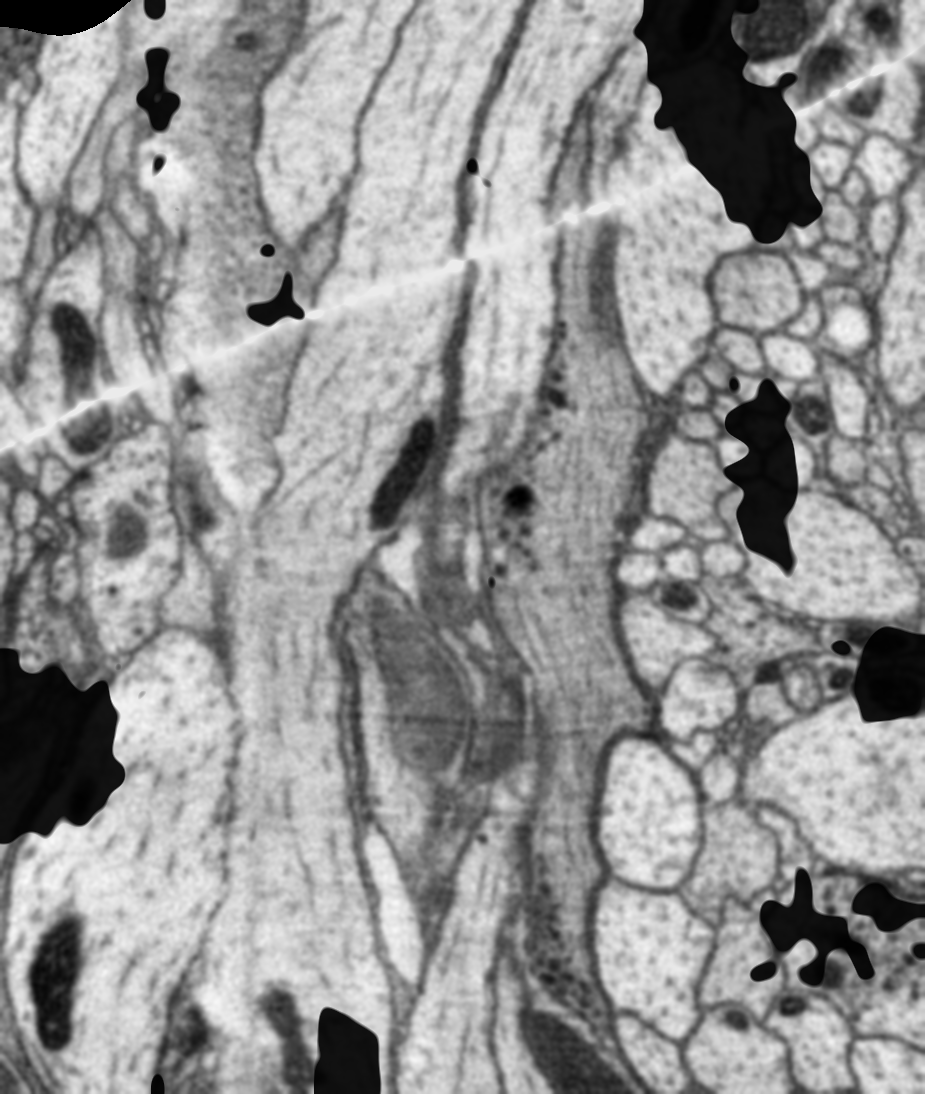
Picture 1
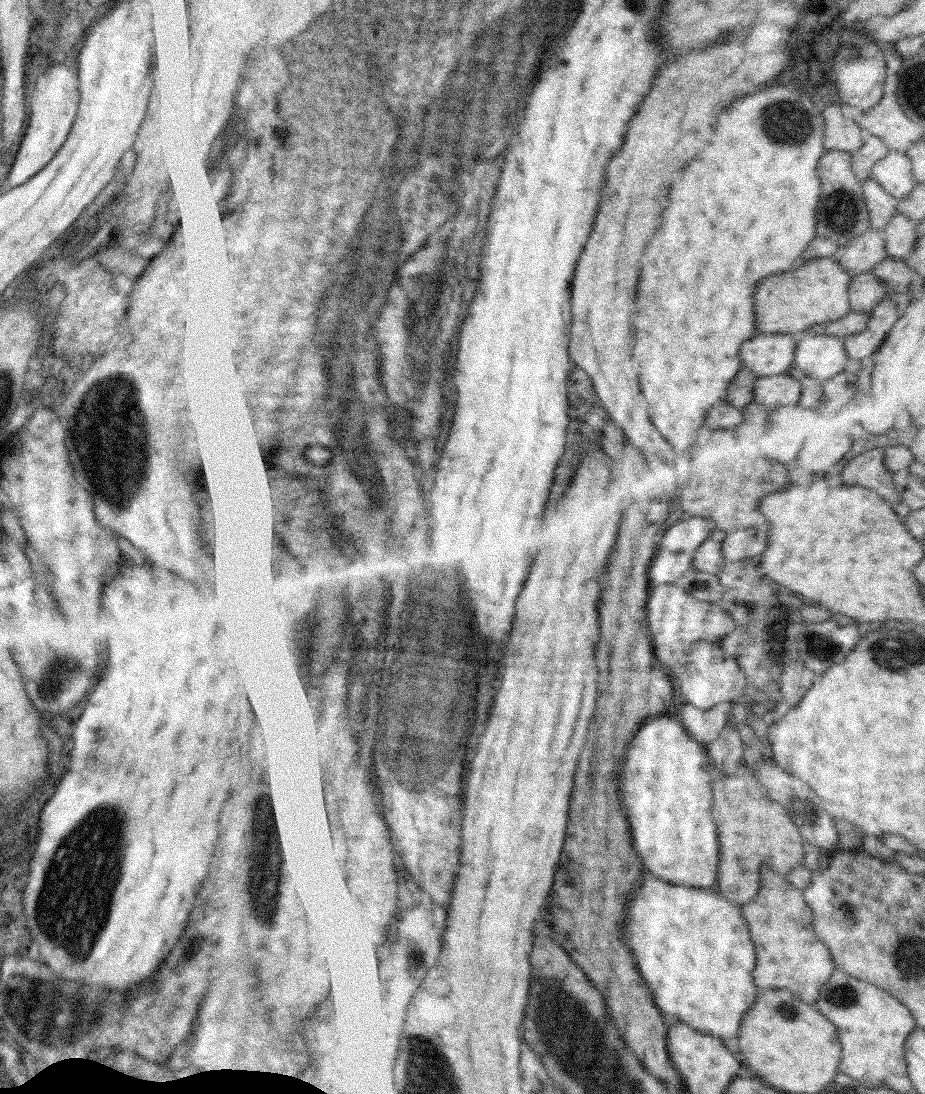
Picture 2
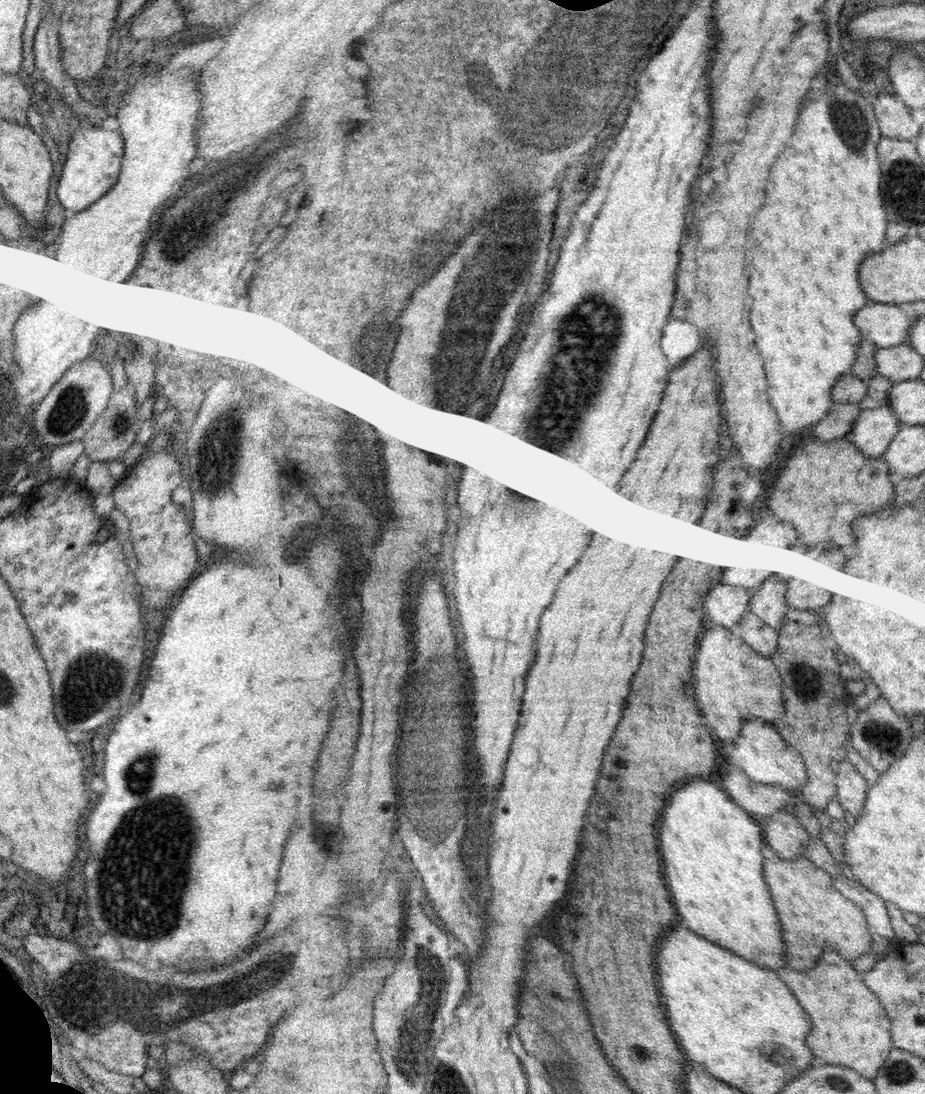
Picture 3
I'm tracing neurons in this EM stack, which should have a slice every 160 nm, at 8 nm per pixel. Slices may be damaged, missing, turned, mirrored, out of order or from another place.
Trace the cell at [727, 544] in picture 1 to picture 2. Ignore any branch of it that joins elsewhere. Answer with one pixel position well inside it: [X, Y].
[749, 544]

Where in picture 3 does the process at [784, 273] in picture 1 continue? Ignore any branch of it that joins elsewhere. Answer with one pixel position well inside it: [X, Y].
[915, 271]

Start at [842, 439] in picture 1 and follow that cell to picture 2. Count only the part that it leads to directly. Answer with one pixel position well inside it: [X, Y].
[866, 469]

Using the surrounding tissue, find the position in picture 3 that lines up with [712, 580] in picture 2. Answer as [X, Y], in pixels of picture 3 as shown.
[756, 623]

